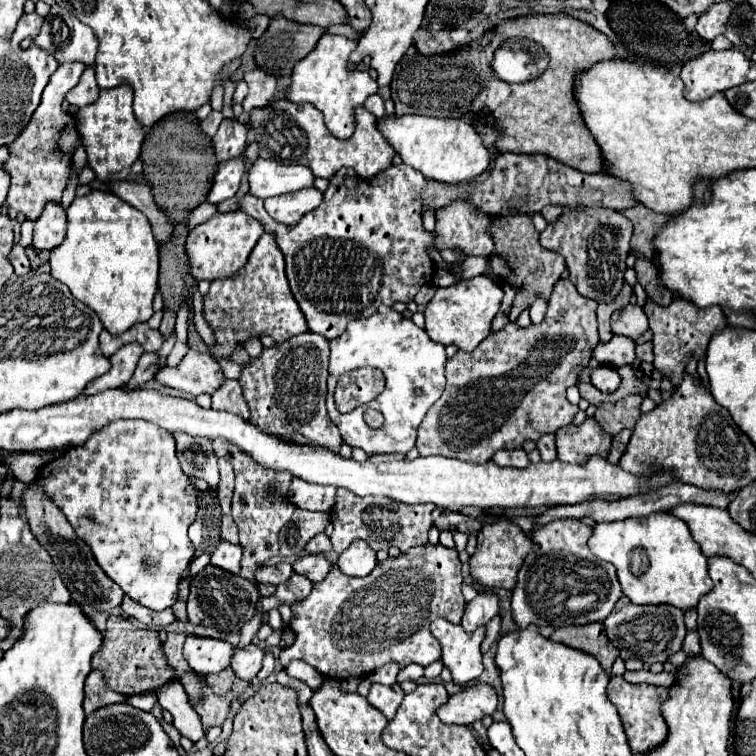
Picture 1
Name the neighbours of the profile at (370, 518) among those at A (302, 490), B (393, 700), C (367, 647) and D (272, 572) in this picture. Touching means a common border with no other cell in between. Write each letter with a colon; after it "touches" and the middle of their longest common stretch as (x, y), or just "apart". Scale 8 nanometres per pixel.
A: touches (335, 499)
B: apart
C: touches (414, 546)
D: apart

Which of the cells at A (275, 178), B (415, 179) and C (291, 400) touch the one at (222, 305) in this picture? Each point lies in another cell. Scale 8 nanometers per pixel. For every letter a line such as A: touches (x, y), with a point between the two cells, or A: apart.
A: apart
B: touches (287, 278)
C: touches (290, 337)

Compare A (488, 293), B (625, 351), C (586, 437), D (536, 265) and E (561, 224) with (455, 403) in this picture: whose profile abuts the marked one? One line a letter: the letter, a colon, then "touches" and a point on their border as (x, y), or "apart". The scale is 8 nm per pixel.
A: touches (477, 346)
B: touches (593, 348)
C: touches (562, 426)
D: touches (552, 288)
E: touches (580, 293)

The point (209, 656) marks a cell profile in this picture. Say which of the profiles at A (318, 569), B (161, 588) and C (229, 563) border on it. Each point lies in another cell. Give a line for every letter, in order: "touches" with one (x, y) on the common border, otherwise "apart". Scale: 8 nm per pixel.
A: apart
B: apart
C: apart

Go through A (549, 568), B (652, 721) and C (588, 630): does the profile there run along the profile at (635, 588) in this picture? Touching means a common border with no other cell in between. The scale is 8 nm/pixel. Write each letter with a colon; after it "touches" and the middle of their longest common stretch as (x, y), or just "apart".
A: touches (604, 561)
B: apart
C: apart

